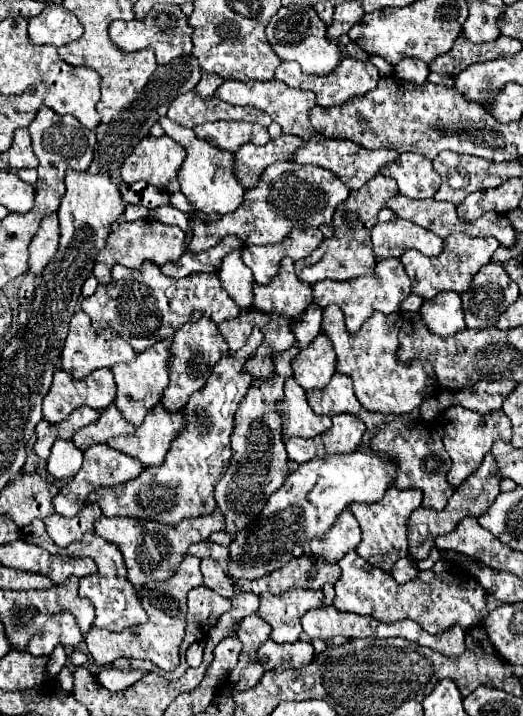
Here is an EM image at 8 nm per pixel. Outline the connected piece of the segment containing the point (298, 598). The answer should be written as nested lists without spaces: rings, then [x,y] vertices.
[[[290,589],[284,595],[262,593],[258,615],[270,623],[276,643],[294,643],[302,633],[300,617],[308,609],[322,607],[322,601],[324,593],[316,589]]]

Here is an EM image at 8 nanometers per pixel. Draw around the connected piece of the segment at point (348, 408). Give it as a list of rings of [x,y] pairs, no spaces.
[[[334,373],[332,381],[320,391],[308,391],[308,403],[312,407],[312,411],[316,415],[328,415],[328,417],[334,417],[338,413],[350,413],[354,417],[358,417],[360,421],[364,421],[364,425],[372,431],[376,429],[382,421],[384,421],[384,415],[382,413],[372,413],[372,411],[366,411],[354,391],[352,391],[352,379],[346,377],[346,375],[340,375],[340,373]]]

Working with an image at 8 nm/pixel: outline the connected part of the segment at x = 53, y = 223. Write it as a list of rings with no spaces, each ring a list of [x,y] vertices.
[[[56,213],[42,219],[32,243],[30,243],[30,267],[28,269],[42,269],[52,261],[56,255],[56,245],[60,239],[60,227]]]

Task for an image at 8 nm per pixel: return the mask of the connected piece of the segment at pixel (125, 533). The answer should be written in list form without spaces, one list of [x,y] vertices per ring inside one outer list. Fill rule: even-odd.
[[[214,509],[208,515],[196,517],[196,519],[184,519],[178,525],[164,525],[158,521],[144,521],[144,519],[128,519],[128,517],[100,517],[94,523],[94,531],[112,541],[114,545],[118,545],[118,549],[122,551],[126,569],[128,569],[128,581],[134,587],[142,587],[150,581],[168,581],[178,565],[182,563],[186,549],[192,543],[204,541],[208,539],[210,533],[214,531],[222,531],[224,529],[224,515],[220,513],[220,509]]]

